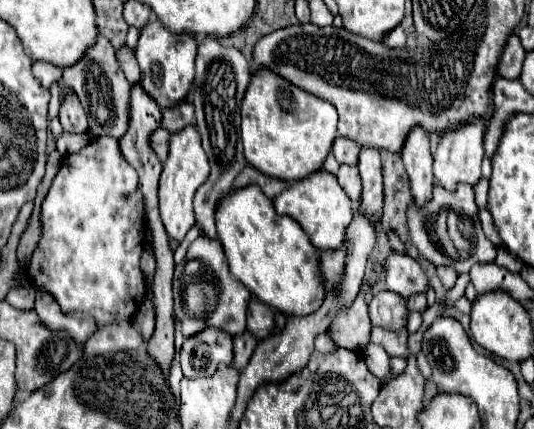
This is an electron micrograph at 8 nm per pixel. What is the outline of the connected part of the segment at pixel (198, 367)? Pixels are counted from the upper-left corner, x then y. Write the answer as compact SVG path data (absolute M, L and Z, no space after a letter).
M207 328L183 342L181 366L187 378L203 378L217 372L219 364L233 362L233 342L215 328Z

